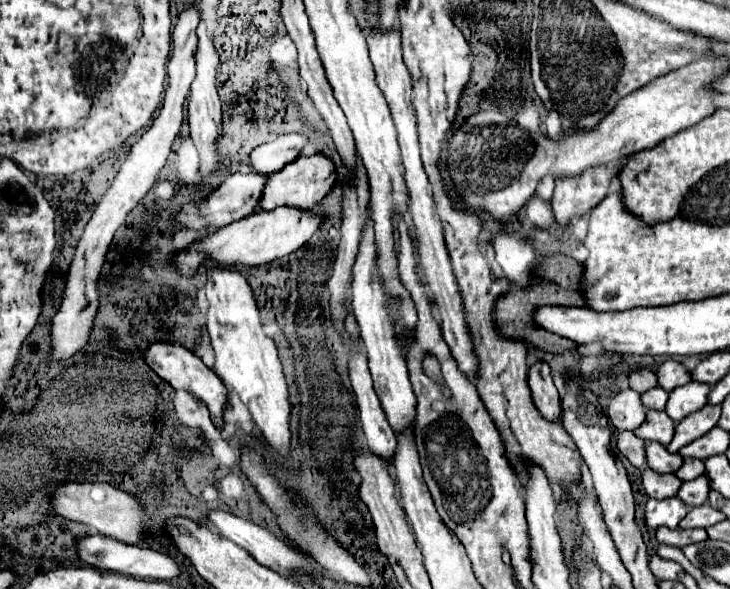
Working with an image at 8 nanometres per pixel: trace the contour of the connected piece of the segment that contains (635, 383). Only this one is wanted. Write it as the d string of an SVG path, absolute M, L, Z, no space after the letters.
M637 369L629 375L629 387L639 391L639 393L645 393L653 387L657 387L657 375L651 371L651 369Z

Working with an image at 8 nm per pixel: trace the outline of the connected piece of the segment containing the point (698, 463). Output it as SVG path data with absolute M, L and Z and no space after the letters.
M687 457L685 463L681 465L681 469L677 471L677 475L681 481L691 481L691 479L697 479L699 475L703 475L703 471L705 471L705 463L701 459Z

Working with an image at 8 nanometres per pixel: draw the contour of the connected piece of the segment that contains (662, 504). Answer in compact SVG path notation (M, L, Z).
M679 497L649 499L647 507L645 507L645 521L653 529L657 529L661 525L675 529L685 515L687 515L687 505Z

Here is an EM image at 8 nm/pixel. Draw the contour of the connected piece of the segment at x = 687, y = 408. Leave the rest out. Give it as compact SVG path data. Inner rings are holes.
M691 381L683 387L677 387L669 393L669 407L665 409L669 413L669 417L679 423L683 417L687 417L693 411L703 409L709 403L709 393L711 393L711 385L709 383L697 383Z

